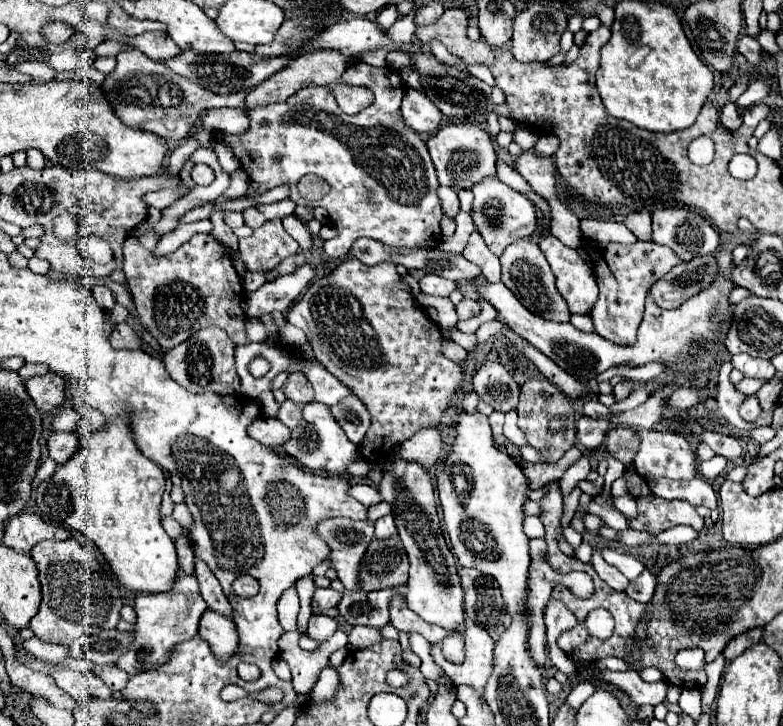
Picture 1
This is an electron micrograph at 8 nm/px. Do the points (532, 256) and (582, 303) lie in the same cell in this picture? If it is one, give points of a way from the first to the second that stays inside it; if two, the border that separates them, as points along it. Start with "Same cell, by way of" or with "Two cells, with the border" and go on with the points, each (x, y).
Two cells, with the border (539, 242), (540, 249), (542, 249), (547, 262), (550, 264), (552, 273), (555, 275), (556, 287), (562, 294), (571, 314)

